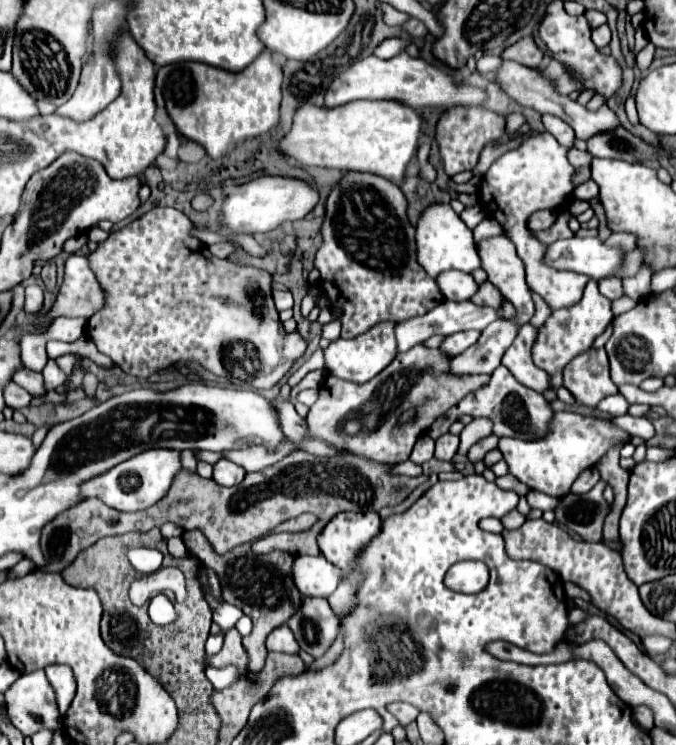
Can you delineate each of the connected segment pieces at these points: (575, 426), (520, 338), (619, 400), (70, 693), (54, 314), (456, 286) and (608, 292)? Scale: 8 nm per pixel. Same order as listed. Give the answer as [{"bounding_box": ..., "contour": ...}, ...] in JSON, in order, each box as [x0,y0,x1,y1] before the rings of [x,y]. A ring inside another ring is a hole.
[{"bounding_box":[500,410,626,498],"contour":[[[564,410],[554,412],[542,440],[524,442],[520,438],[500,438],[500,450],[504,454],[510,474],[516,476],[520,482],[524,482],[530,490],[562,498],[570,492],[574,480],[586,468],[592,468],[606,454],[610,442],[624,438],[626,434],[620,428],[616,428],[610,420],[598,420]]]},{"bounding_box":[502,324,550,392],"contour":[[[522,324],[518,328],[512,346],[508,348],[508,352],[504,352],[502,364],[514,374],[518,382],[530,386],[536,392],[544,392],[550,388],[550,382],[548,382],[548,374],[542,372],[532,360],[532,346],[534,346],[532,342],[536,340],[536,336],[538,336],[538,328],[534,328],[532,324]]]},{"bounding_box":[596,394,628,416],"contour":[[[616,394],[616,396],[608,396],[606,400],[602,400],[596,408],[600,412],[608,412],[612,416],[622,416],[628,410],[628,402],[626,402],[626,398],[622,394]]]},{"bounding_box":[44,664,76,714],"contour":[[[52,664],[52,666],[46,666],[44,672],[46,672],[46,676],[56,692],[60,714],[64,714],[68,710],[70,702],[74,700],[74,694],[76,694],[76,682],[74,682],[72,670],[68,666],[62,666],[62,664]]]},{"bounding_box":[44,254,106,324],"contour":[[[72,254],[68,260],[66,260],[66,272],[64,272],[64,282],[60,286],[60,292],[58,292],[58,298],[54,302],[54,306],[50,308],[48,314],[44,314],[44,320],[50,324],[52,320],[60,318],[60,316],[66,316],[66,318],[92,318],[98,310],[102,310],[102,306],[106,306],[106,290],[100,286],[94,270],[90,268],[90,262],[88,262],[88,256],[82,256],[82,254]]]},{"bounding_box":[436,270,478,302],"contour":[[[450,270],[448,274],[442,274],[440,278],[436,278],[436,282],[444,298],[454,300],[454,302],[466,302],[478,290],[478,282],[470,274],[462,274],[458,270]]]},{"bounding_box":[598,278,624,300],"contour":[[[606,278],[598,282],[600,292],[608,298],[608,300],[618,300],[624,296],[624,288],[622,288],[622,280],[620,278]]]}]

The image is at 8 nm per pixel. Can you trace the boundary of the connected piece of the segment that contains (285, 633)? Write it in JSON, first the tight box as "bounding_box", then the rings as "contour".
{"bounding_box":[266,626,300,654],"contour":[[[280,626],[270,632],[266,640],[266,648],[272,652],[282,652],[282,654],[298,654],[300,646],[288,626]]]}

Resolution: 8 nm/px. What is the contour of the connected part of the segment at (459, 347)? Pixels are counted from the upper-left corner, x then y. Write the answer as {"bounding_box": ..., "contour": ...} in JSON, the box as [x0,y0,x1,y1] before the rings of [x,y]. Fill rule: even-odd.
{"bounding_box":[440,330,480,358],"contour":[[[470,330],[470,332],[462,332],[462,334],[450,334],[444,338],[444,342],[440,344],[440,350],[448,356],[454,358],[456,354],[460,354],[462,350],[466,350],[468,346],[472,346],[478,340],[480,332]]]}

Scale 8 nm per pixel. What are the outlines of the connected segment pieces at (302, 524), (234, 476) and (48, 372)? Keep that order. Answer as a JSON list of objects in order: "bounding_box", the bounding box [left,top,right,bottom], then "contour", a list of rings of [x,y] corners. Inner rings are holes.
[{"bounding_box":[276,514,316,532],"contour":[[[300,514],[292,520],[286,520],[282,522],[276,532],[304,532],[304,530],[310,530],[312,526],[316,524],[316,516],[314,514]]]},{"bounding_box":[212,460,246,486],"contour":[[[218,460],[214,464],[214,476],[212,478],[222,486],[236,486],[244,480],[244,474],[246,474],[246,470],[242,466],[238,466],[230,460]]]},{"bounding_box":[44,360,66,390],"contour":[[[48,360],[48,364],[44,366],[44,384],[46,390],[54,390],[58,386],[62,386],[66,382],[66,374],[58,368],[58,364],[54,360]]]}]

